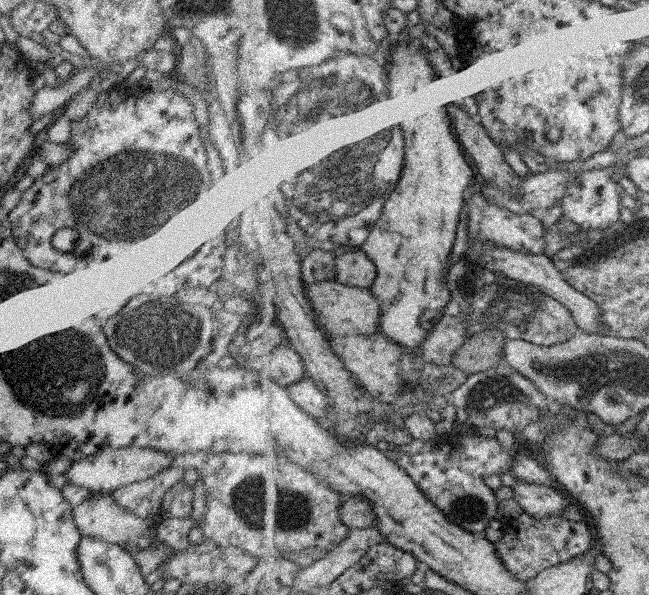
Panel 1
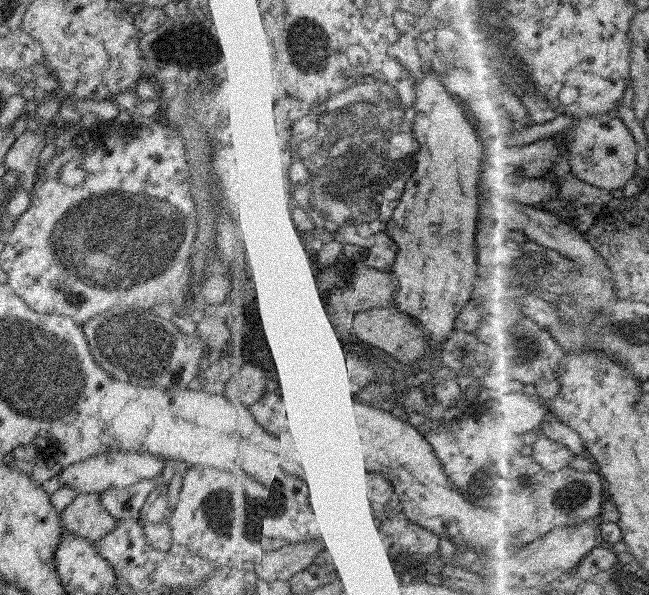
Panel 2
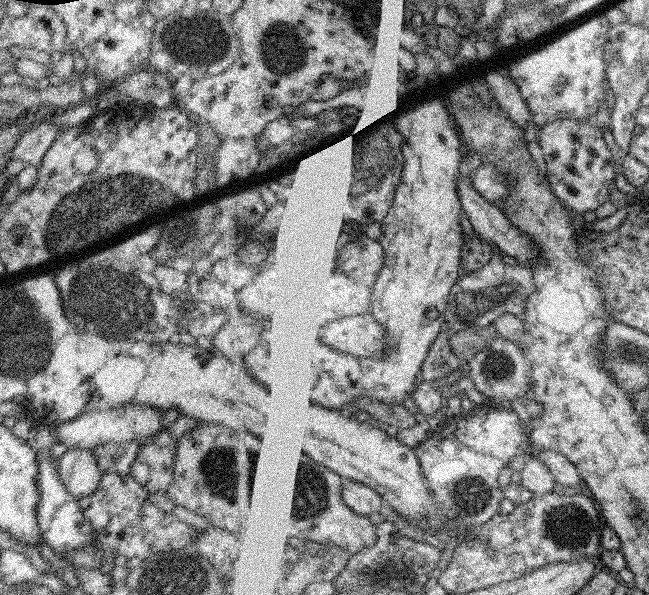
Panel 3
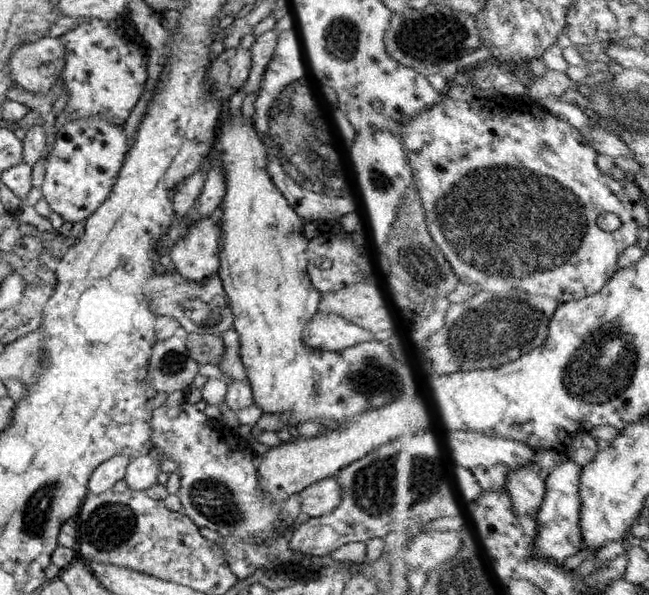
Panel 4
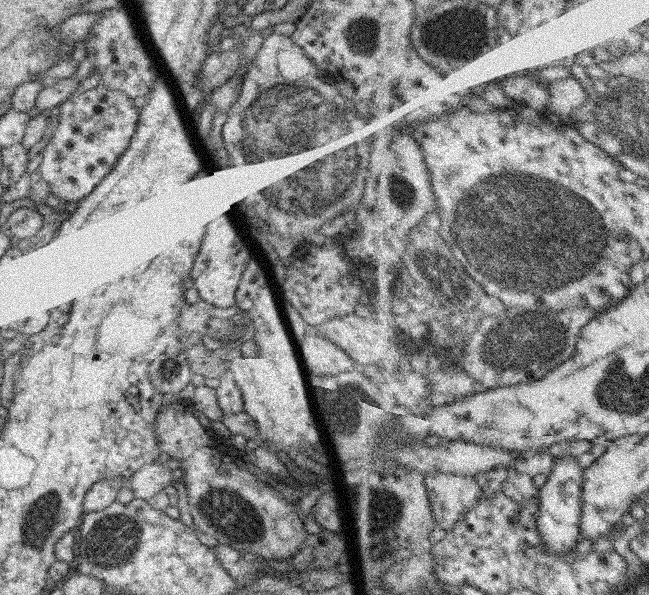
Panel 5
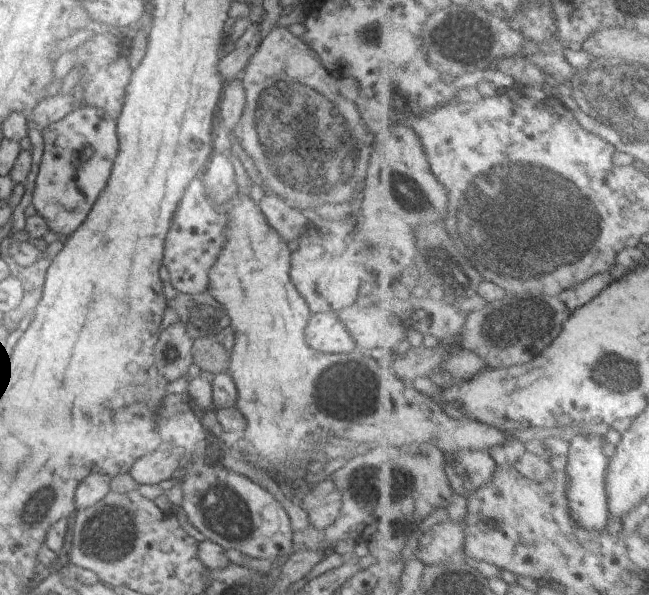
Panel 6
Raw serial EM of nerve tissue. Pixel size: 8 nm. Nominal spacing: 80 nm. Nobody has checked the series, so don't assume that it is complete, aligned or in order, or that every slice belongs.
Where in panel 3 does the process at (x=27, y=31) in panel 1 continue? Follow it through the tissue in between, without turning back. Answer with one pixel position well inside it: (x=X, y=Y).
(x=41, y=29)

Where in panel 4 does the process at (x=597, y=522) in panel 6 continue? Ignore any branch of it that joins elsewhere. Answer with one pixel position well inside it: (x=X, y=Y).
(x=558, y=538)

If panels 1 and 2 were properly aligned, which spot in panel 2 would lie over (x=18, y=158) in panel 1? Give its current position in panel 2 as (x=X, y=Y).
(x=3, y=203)

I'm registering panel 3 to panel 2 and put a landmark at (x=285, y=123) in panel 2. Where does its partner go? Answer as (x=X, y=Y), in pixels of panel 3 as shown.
(x=255, y=125)

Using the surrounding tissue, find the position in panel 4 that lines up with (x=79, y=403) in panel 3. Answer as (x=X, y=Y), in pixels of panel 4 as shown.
(x=524, y=430)

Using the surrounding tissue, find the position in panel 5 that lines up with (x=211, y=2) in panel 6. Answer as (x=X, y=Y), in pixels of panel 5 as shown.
(x=203, y=3)

